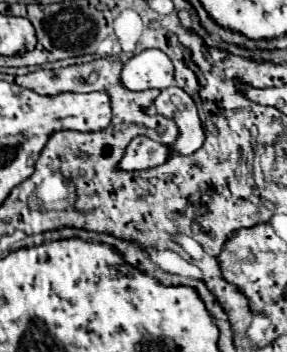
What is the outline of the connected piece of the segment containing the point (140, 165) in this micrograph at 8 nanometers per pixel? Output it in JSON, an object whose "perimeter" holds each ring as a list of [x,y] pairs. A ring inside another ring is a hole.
{"perimeter":[[[135,136],[125,150],[118,166],[121,170],[147,170],[163,164],[169,158],[171,150],[159,142],[153,142],[146,136]]]}

